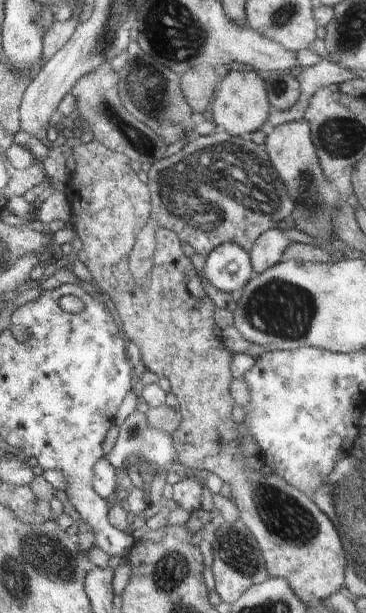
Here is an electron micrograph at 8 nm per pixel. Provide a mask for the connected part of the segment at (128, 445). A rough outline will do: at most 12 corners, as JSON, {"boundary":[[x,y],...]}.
{"boundary":[[130,413],[106,459],[115,467],[148,463],[164,472],[173,462],[169,433],[147,414]]}

